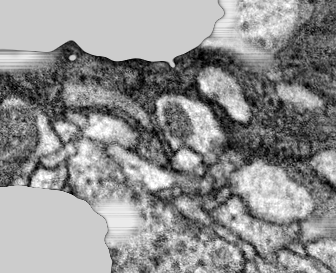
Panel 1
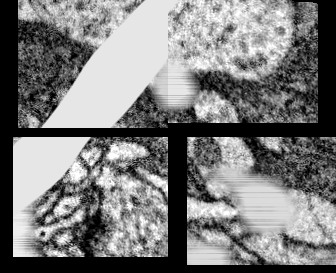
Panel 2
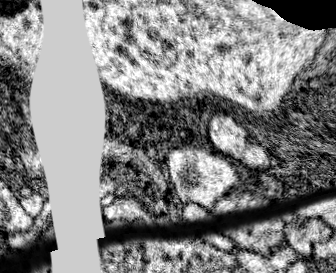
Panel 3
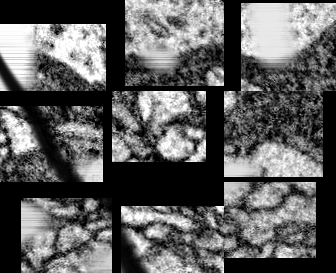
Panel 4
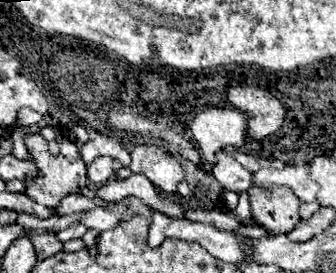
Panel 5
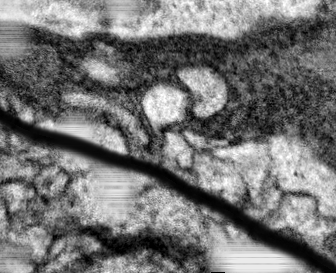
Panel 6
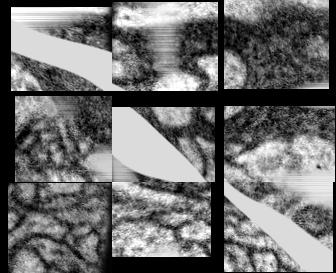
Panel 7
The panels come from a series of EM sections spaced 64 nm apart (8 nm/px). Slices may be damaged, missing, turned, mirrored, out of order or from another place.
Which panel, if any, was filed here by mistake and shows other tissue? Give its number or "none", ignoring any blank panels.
none

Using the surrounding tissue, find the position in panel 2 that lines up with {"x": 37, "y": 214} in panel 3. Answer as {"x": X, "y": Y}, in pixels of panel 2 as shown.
{"x": 94, "y": 164}

